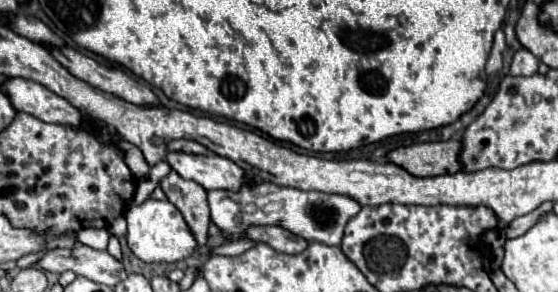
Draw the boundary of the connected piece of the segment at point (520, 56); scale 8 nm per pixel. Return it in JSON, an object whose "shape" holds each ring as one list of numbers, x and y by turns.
{"shape":[[520,48,514,54,510,74,512,76,532,76,536,72,538,72,538,58,534,54,530,54,526,48]]}

